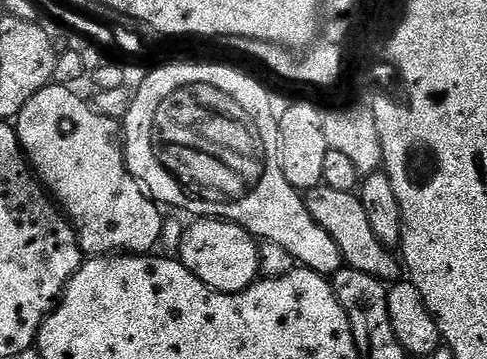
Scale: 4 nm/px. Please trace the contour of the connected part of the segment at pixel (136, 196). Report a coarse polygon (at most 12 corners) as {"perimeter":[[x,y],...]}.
{"perimeter":[[47,85],[23,154],[91,257],[147,255],[164,214],[120,122]]}

